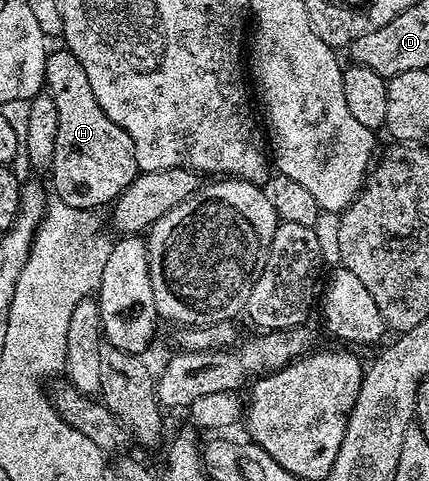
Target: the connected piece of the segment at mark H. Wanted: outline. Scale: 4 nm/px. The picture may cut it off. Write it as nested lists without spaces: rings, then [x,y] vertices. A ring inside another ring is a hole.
[[[59,48],[49,52],[44,72],[46,91],[58,107],[58,143],[54,143],[54,159],[50,166],[51,192],[55,200],[70,203],[70,207],[99,210],[100,205],[111,206],[135,179],[138,172],[136,148],[130,135],[98,107],[98,99],[94,99],[94,91],[90,91],[90,79],[86,79],[82,63],[78,63],[68,48]]]

